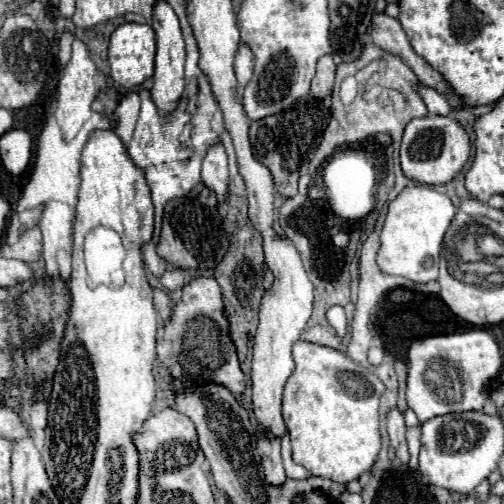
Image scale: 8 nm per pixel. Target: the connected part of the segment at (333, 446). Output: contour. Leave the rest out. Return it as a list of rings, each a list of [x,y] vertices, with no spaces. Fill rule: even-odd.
[[[298,341],[294,345],[296,371],[286,381],[282,399],[282,417],[290,433],[292,457],[296,463],[304,465],[312,475],[346,485],[354,479],[360,479],[364,473],[372,469],[382,447],[378,429],[378,405],[384,393],[384,383],[374,373],[370,375],[368,369],[348,359],[342,351],[324,345],[314,345],[312,341],[307,342],[311,343]]]

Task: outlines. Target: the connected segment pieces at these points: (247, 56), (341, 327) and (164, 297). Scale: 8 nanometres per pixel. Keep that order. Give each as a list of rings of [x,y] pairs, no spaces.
[[[240,43],[234,55],[234,73],[240,87],[246,87],[246,83],[252,77],[252,69],[254,69],[254,53],[248,49],[248,45]]]
[[[332,305],[332,307],[326,311],[326,321],[328,321],[328,325],[330,325],[340,337],[346,335],[346,315],[344,315],[344,307]]]
[[[154,289],[154,303],[156,303],[156,309],[162,317],[162,321],[166,321],[170,317],[170,309],[172,309],[172,299],[168,293],[160,291],[160,289]]]

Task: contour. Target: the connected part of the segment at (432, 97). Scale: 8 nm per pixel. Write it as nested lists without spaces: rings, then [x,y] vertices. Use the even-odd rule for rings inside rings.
[[[420,89],[420,95],[424,97],[426,101],[426,107],[428,107],[428,115],[450,115],[450,105],[446,101],[446,97],[434,89]]]

